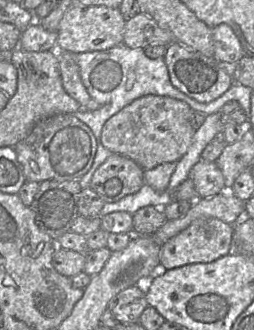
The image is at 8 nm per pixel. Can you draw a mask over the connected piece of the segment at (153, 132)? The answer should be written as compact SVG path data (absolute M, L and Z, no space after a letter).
M144 95L105 122L101 131L101 142L111 153L132 159L144 170L177 162L187 152L196 132L190 124L192 112L190 106L181 100L169 96Z

